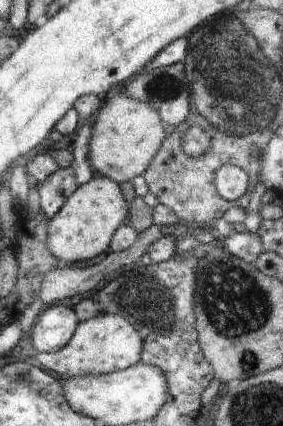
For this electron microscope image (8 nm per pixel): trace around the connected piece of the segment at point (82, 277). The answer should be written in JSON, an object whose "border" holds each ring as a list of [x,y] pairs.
{"border":[[[152,224],[146,230],[137,233],[136,240],[134,241],[134,244],[130,246],[130,248],[122,250],[122,252],[110,251],[110,254],[106,254],[104,260],[102,260],[102,262],[98,262],[98,264],[86,266],[85,268],[78,268],[74,264],[60,265],[56,269],[51,270],[43,278],[38,294],[45,305],[45,308],[47,308],[49,305],[56,304],[58,300],[74,298],[74,296],[78,294],[86,294],[86,292],[90,292],[92,288],[96,288],[96,285],[99,281],[106,278],[108,274],[112,274],[114,270],[118,270],[118,268],[122,268],[122,266],[126,266],[126,264],[136,262],[140,256],[147,252],[148,247],[155,240],[162,238],[162,236],[165,234],[171,233],[171,230],[171,228],[167,229],[158,226],[157,224]]]}

